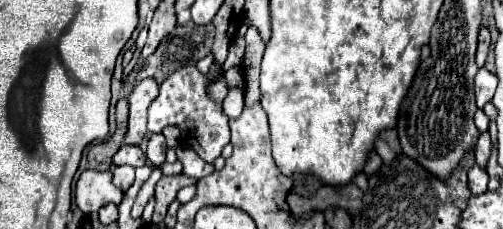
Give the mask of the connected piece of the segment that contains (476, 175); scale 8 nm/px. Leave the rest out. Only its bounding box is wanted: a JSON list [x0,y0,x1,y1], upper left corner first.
[467,164,487,194]

